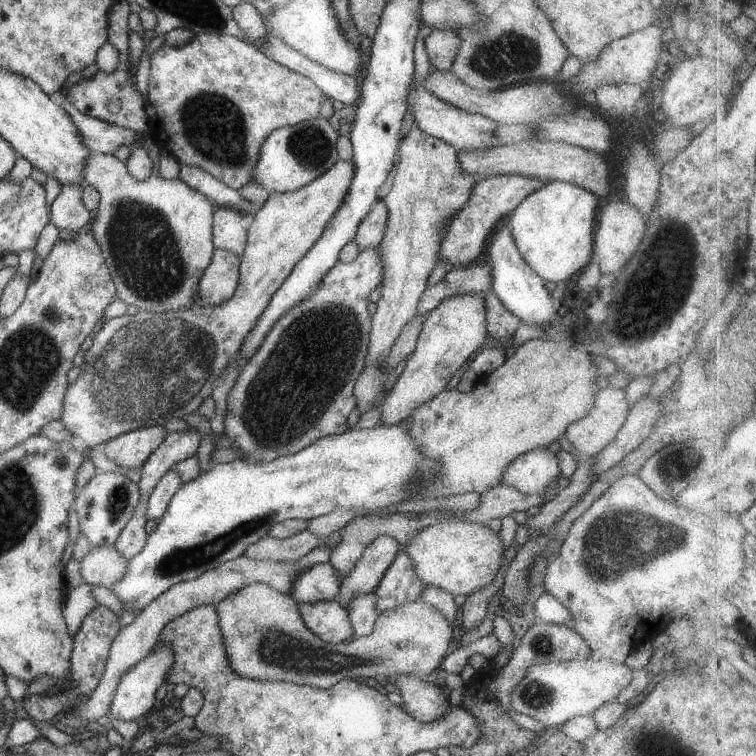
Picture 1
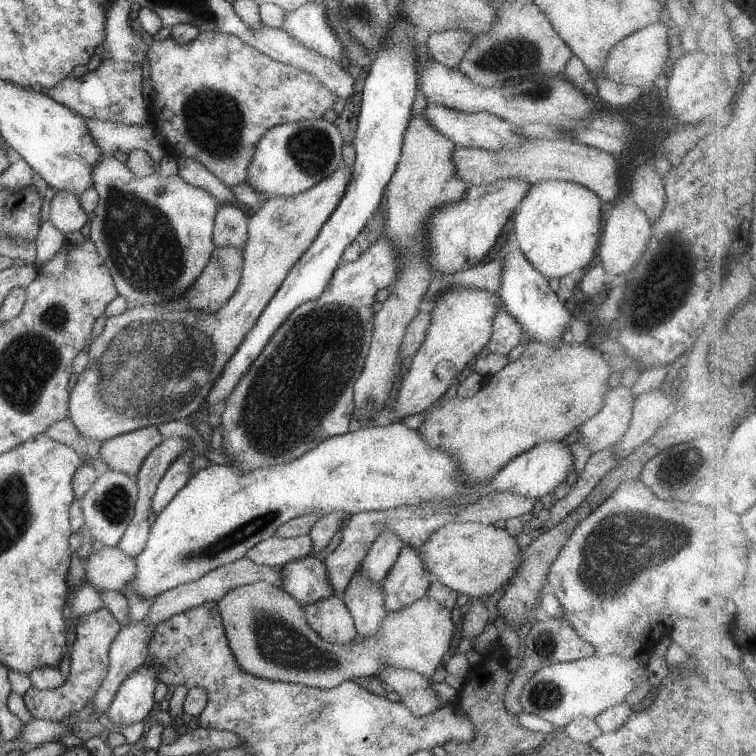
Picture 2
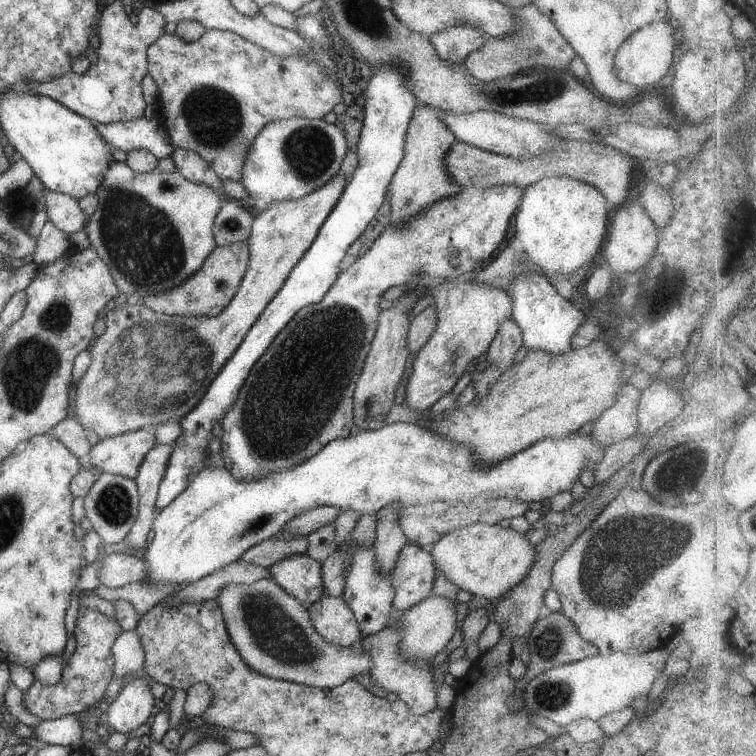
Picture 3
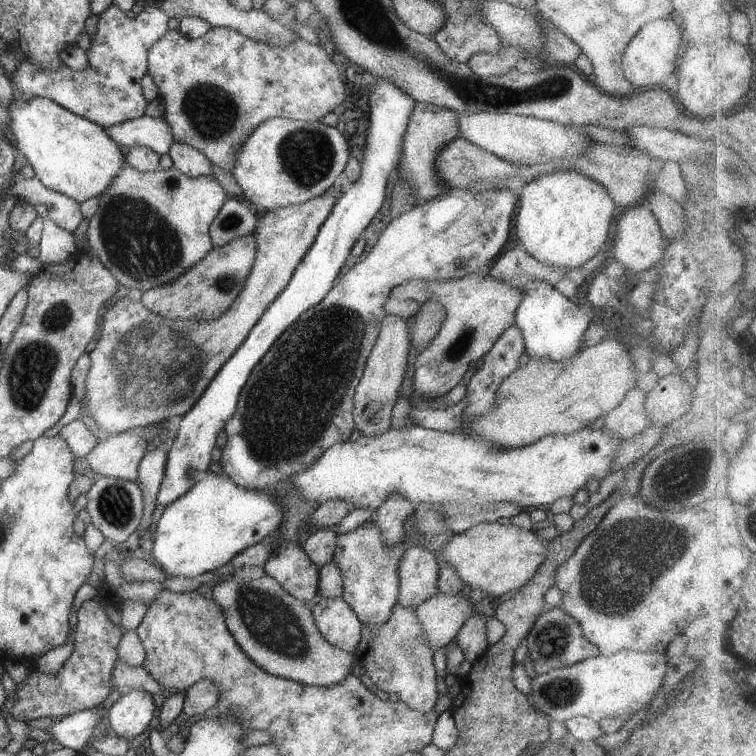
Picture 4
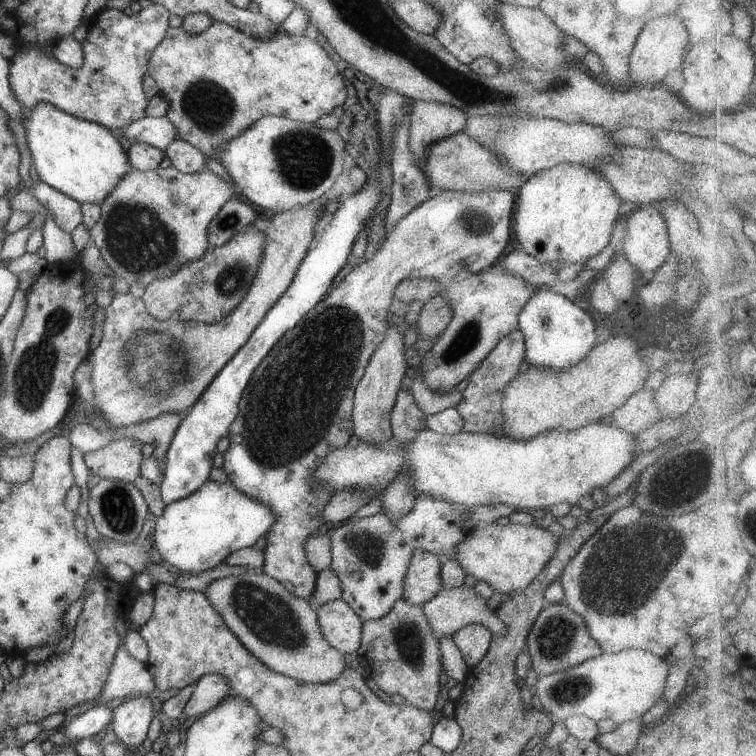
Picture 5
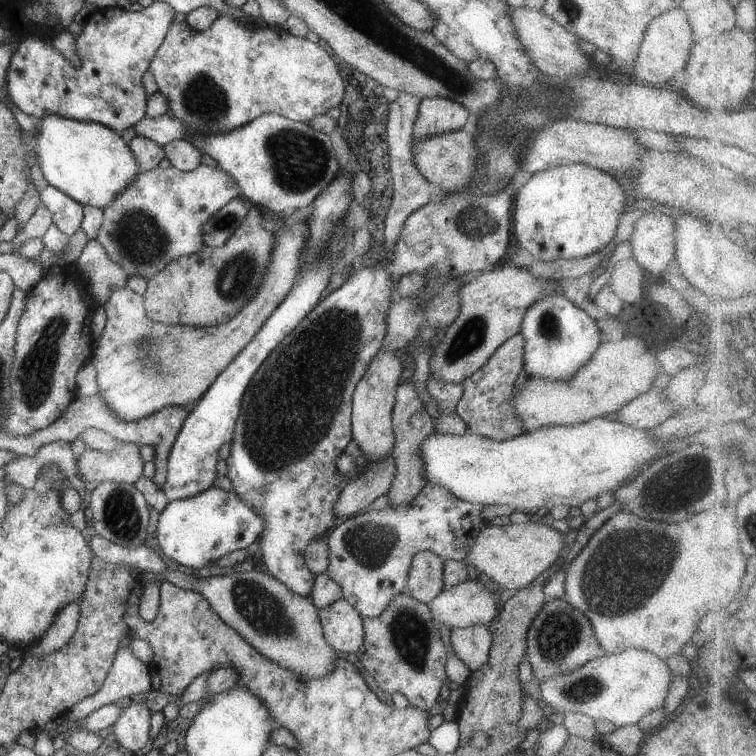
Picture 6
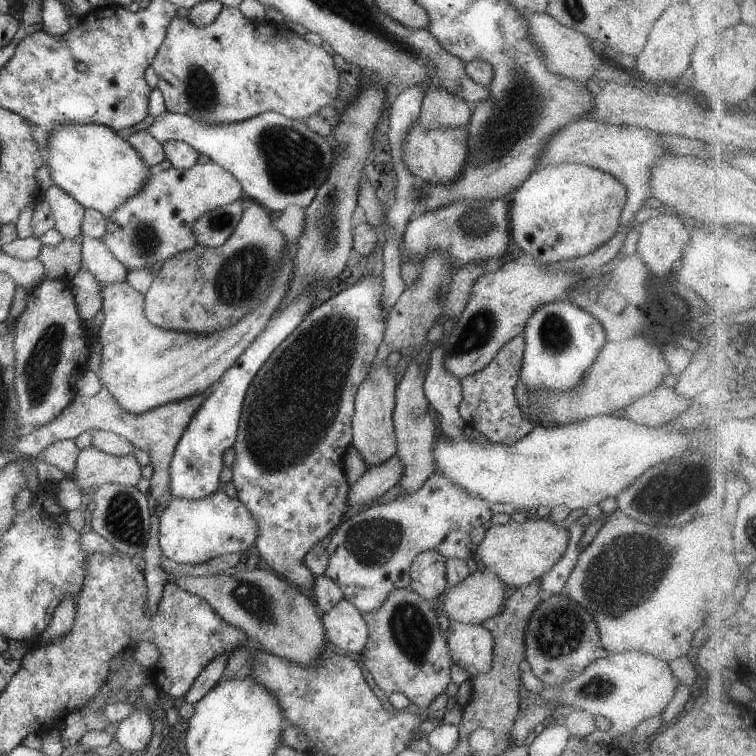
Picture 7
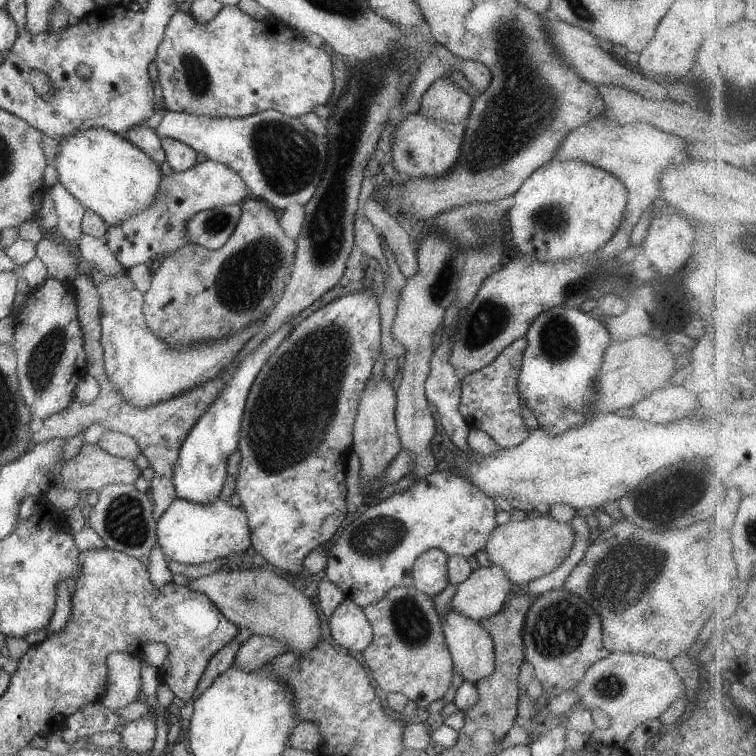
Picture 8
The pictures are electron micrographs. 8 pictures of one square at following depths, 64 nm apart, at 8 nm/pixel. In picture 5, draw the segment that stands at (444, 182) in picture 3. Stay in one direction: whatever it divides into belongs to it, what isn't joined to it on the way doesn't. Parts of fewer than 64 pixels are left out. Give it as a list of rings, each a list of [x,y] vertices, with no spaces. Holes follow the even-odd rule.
[[[412,101],[411,118],[409,121],[409,142],[407,148],[413,154],[413,162],[419,163],[423,160],[423,152],[441,138],[449,138],[451,134],[459,132],[465,126],[467,116],[463,110],[443,104],[443,102]]]

